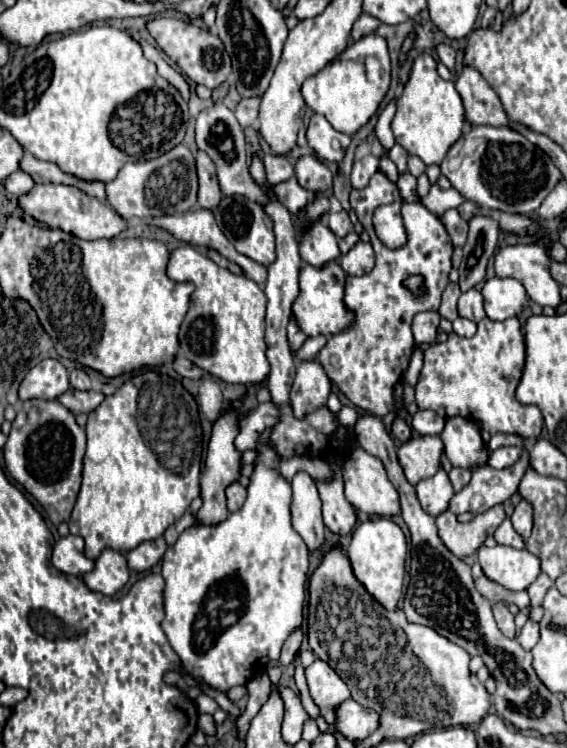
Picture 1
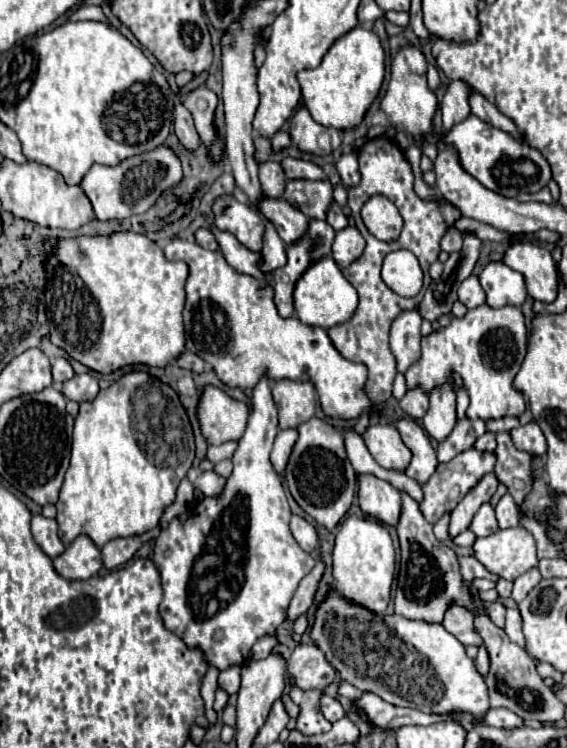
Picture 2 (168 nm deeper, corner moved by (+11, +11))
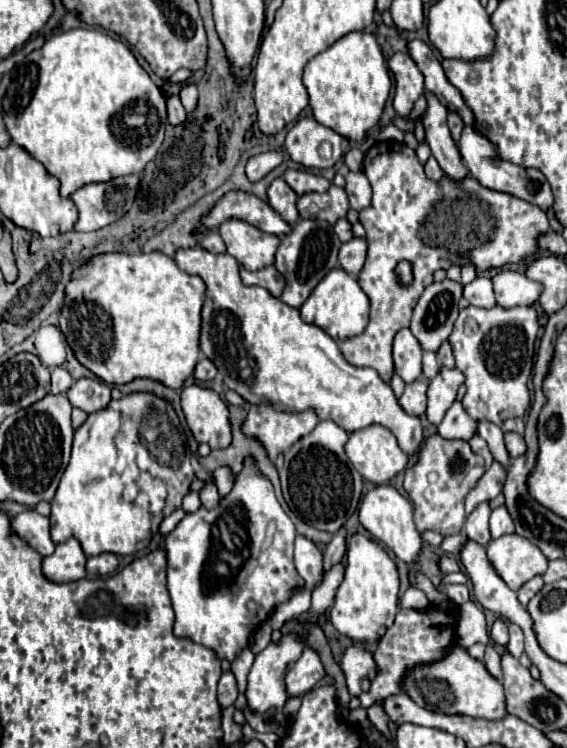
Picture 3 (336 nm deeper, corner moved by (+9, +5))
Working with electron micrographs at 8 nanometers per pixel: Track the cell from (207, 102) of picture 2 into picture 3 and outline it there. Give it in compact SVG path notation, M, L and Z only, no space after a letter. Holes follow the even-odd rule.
M187 84L187 86L179 92L179 98L181 98L181 102L183 102L183 106L185 106L187 112L195 110L195 106L197 106L197 102L199 102L197 86L195 86L195 84Z

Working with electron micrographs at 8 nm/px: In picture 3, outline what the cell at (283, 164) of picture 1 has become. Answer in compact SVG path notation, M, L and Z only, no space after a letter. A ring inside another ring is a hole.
M275 178L271 182L271 186L267 188L267 200L269 200L271 208L275 212L279 212L289 224L295 224L299 220L299 214L295 208L297 194L287 186L287 182L283 178Z

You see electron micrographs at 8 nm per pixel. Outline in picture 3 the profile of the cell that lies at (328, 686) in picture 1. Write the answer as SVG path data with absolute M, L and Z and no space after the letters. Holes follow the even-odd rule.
M305 648L301 658L289 668L285 686L289 696L303 696L309 690L313 690L323 678L325 678L325 670L317 652L311 648Z

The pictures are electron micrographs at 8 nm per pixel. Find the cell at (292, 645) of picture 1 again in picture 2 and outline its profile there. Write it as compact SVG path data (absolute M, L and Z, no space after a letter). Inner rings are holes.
M317 562L315 568L301 580L299 588L295 590L293 594L293 600L289 604L289 612L287 612L287 618L289 620L295 620L297 616L301 616L303 612L309 610L309 606L313 604L313 598L315 598L315 592L319 588L319 580L321 576L325 574L325 562Z

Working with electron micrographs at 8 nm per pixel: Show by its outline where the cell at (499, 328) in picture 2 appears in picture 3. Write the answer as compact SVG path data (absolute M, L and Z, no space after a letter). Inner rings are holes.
M469 306L459 312L449 342L457 368L465 374L467 392L463 396L463 408L473 420L489 420L499 426L507 418L525 416L529 410L527 380L531 374L537 330L537 312L531 306L509 310L501 306L493 306L491 310Z

